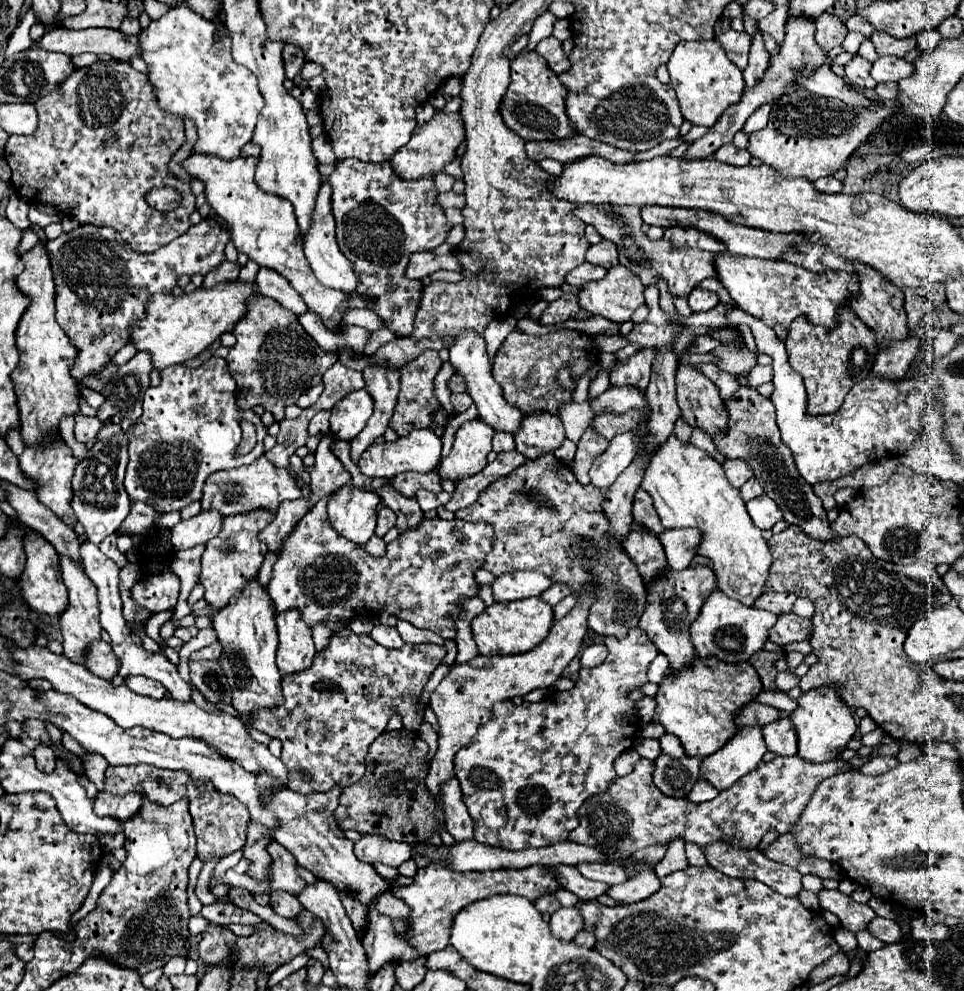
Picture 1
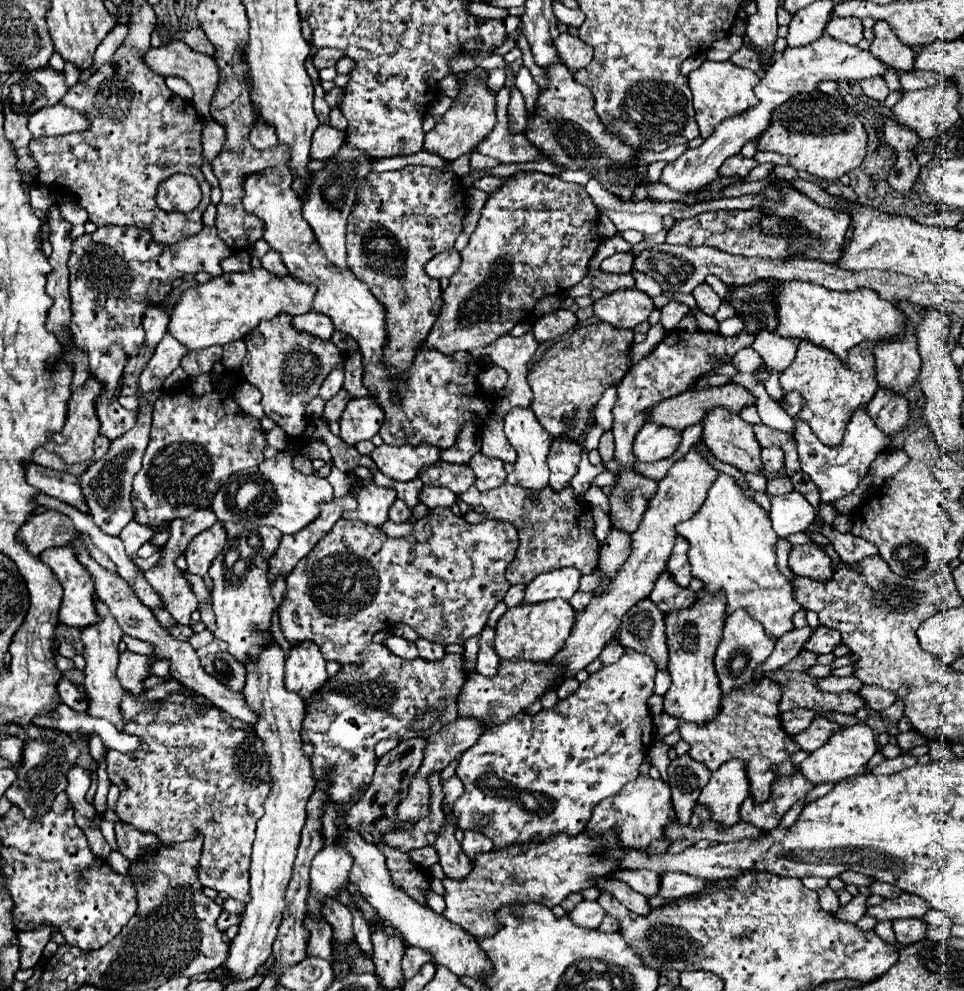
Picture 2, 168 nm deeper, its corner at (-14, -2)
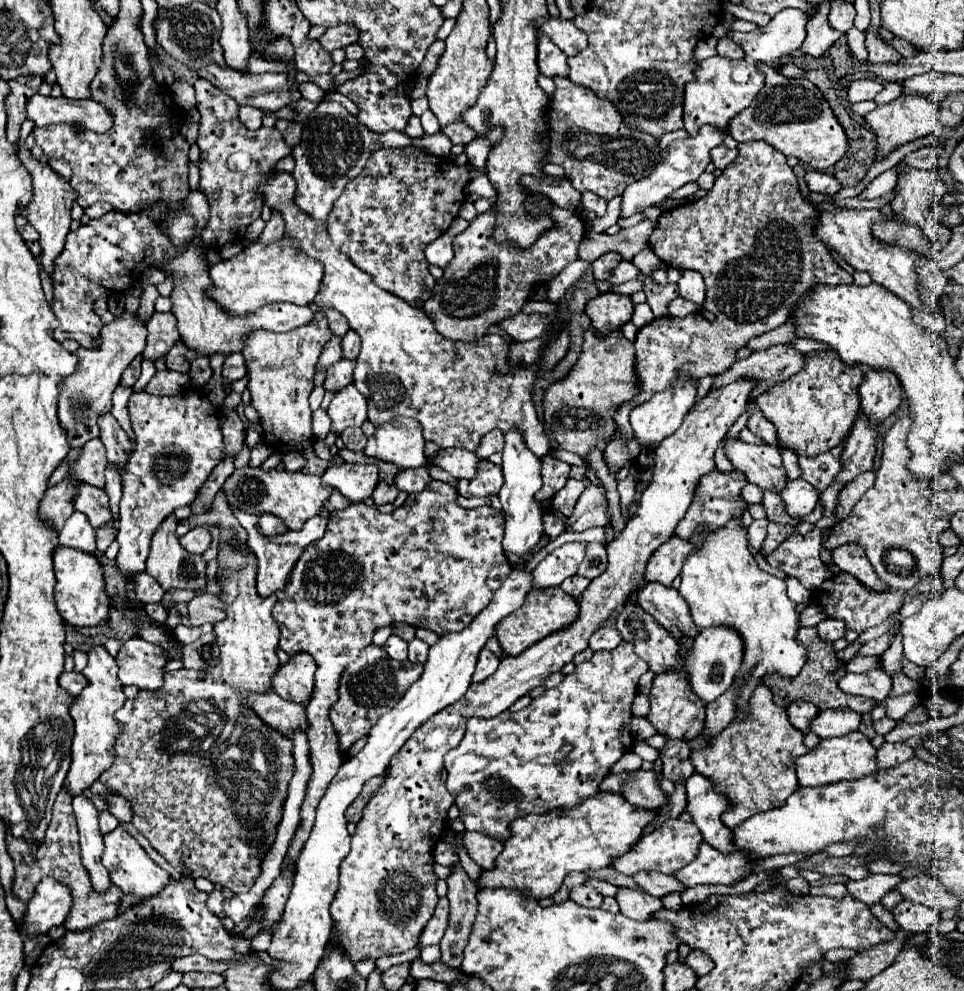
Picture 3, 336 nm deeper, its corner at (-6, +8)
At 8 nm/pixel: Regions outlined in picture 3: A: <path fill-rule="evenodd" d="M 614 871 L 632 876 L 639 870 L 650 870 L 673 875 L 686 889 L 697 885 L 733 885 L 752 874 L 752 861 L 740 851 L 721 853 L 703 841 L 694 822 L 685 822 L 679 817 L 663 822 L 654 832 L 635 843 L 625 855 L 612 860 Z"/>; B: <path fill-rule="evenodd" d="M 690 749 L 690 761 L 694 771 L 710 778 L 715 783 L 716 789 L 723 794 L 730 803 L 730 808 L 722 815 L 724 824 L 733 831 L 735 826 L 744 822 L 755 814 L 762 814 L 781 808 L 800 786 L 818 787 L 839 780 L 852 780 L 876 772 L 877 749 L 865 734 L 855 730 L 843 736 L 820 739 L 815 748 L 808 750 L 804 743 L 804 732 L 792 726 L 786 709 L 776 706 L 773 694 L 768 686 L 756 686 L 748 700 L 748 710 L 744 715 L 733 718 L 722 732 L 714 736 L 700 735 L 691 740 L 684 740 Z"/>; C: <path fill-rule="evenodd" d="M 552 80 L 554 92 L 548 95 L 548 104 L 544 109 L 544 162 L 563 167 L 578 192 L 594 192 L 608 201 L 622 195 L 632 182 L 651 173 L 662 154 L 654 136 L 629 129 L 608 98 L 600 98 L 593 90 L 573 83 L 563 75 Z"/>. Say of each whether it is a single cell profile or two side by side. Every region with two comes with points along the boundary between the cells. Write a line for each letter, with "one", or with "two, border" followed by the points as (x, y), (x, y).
A: two, border (702, 841), (697, 844), (694, 857), (671, 874)
B: two, border (808, 750), (793, 764), (793, 770), (800, 785)
C: one

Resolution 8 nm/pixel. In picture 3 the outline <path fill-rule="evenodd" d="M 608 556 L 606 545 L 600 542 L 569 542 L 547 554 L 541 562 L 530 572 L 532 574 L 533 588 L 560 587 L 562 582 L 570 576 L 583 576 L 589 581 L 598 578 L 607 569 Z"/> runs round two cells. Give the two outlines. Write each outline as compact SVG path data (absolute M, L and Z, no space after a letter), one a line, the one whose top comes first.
M569 542L560 548L556 548L550 554L547 554L541 562L530 572L532 574L533 588L551 588L560 587L562 582L570 576L578 575L578 567L583 562L585 556L586 542Z
M600 542L586 543L583 562L579 564L578 575L589 581L598 578L607 569L608 556L606 545Z

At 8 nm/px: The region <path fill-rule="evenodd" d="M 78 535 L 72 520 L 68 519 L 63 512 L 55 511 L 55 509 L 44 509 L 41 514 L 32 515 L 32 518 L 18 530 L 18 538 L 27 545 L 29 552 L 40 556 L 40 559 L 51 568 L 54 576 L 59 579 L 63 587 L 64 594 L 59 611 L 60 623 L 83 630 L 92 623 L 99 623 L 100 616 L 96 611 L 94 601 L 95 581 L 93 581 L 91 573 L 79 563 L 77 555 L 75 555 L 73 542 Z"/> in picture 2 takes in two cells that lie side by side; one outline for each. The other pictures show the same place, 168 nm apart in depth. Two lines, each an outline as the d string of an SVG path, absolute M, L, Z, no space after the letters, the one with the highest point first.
M44 509L41 514L32 515L18 530L18 538L36 556L40 556L48 548L73 544L78 535L72 520L55 509Z
M73 544L45 549L44 552L40 554L40 559L46 566L51 568L54 576L59 579L63 587L64 594L59 611L60 623L71 626L72 628L78 628L78 630L83 630L87 628L87 626L92 625L92 623L99 623L100 616L96 611L94 601L96 595L95 581L93 581L91 573L77 560Z

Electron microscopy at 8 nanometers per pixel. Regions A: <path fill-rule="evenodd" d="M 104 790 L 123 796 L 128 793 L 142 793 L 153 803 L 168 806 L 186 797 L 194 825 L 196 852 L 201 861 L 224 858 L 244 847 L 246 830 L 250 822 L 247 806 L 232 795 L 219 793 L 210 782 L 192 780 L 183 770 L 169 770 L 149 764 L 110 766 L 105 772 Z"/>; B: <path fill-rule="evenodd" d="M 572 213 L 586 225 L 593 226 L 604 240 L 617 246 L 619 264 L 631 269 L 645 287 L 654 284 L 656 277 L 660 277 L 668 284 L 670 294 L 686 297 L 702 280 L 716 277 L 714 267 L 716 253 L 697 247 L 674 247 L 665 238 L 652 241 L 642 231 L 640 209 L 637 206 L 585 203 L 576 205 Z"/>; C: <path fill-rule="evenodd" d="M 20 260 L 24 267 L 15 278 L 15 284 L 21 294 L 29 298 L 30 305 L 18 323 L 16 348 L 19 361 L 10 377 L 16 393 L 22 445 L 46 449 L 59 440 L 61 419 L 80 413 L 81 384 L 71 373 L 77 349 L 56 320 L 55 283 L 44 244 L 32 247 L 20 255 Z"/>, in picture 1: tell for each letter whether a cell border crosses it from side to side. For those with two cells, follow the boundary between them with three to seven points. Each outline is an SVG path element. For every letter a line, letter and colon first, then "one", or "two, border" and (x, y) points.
A: one
B: one
C: one

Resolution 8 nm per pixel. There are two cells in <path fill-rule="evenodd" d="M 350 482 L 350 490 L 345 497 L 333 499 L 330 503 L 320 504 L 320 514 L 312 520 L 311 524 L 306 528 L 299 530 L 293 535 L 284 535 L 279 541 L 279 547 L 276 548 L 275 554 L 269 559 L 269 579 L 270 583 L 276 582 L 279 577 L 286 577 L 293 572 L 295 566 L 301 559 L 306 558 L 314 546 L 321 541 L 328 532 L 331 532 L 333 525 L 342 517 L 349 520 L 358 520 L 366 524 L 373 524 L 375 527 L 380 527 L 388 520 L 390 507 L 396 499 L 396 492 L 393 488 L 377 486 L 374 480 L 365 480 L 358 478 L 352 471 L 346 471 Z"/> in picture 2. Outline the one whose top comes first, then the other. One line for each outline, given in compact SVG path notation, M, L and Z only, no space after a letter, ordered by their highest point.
M346 471L350 482L350 490L345 497L340 499L333 499L330 503L320 504L320 514L312 520L311 524L307 525L306 528L299 530L299 532L293 535L284 535L279 541L279 547L276 548L275 554L269 559L269 579L270 583L276 582L279 577L286 579L286 577L293 572L295 566L300 562L301 559L306 558L309 552L313 550L314 546L321 541L328 532L331 532L333 525L342 517L344 512L352 511L357 507L357 501L355 500L355 494L358 492L358 478L352 471Z
M359 479L357 485L358 492L355 494L357 507L352 511L344 512L342 518L380 527L388 520L396 492L393 488L377 486L374 480Z

